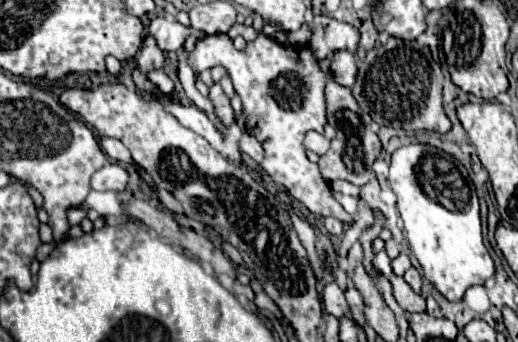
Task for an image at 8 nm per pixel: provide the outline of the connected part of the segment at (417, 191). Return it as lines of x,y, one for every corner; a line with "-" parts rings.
428,144
402,146
392,154
388,182
398,196
410,248
424,276
448,302
460,302
470,286
494,278
494,262
482,240
476,188
454,156

